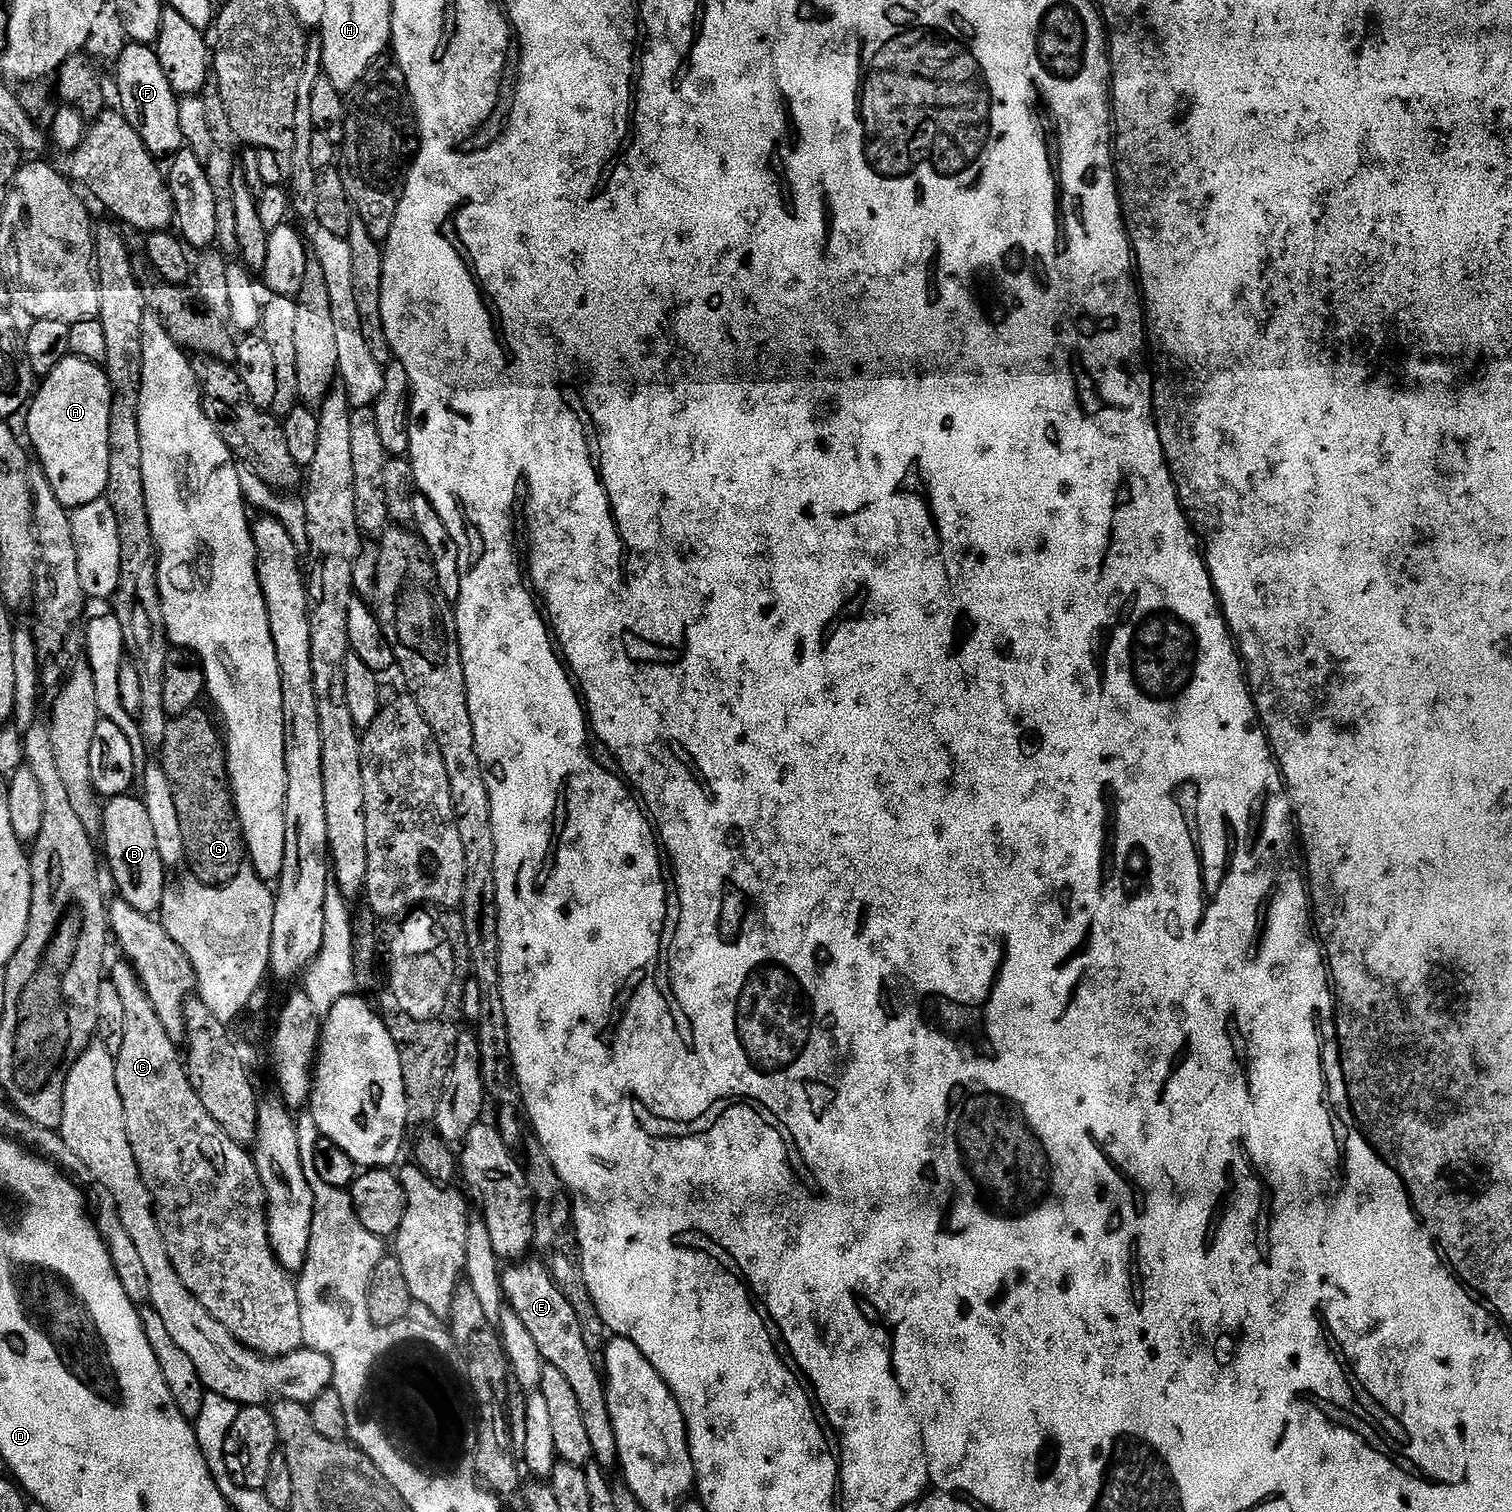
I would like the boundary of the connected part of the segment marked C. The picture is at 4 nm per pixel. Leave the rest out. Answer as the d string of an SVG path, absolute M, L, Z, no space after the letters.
M119 963L113 968L111 965L110 968L111 982L118 989L118 999L122 1001L122 1007L126 1009L126 1034L122 1038L122 1050L115 1057L118 1094L122 1094L122 1110L126 1110L126 1134L130 1134L130 1146L134 1150L134 1158L140 1167L140 1177L152 1195L152 1206L156 1214L156 1222L160 1227L160 1234L165 1242L166 1254L170 1256L170 1262L174 1270L178 1272L178 1278L182 1278L186 1290L190 1290L190 1294L194 1294L194 1298L198 1298L198 1302L202 1302L202 1306L206 1306L206 1310L210 1310L210 1314L218 1318L218 1322L222 1322L222 1326L226 1326L226 1330L230 1330L230 1334L234 1334L234 1338L244 1347L269 1358L279 1358L296 1352L304 1347L299 1290L297 1281L281 1266L272 1249L272 1243L268 1237L268 1205L264 1202L264 1183L258 1174L253 1153L245 1145L234 1142L234 1138L229 1138L222 1130L222 1126L218 1126L218 1122L214 1122L214 1118L206 1114L206 1106L202 1106L202 1098L198 1098L194 1086L190 1086L188 1081L188 1069L182 1059L181 1049L180 1052L176 1049L179 1048L177 1041L168 1036L162 1027L162 1022L158 1022L158 1014L154 1014L154 1006L131 964Z

